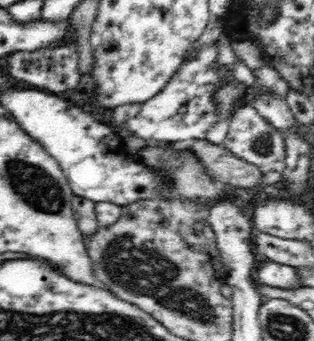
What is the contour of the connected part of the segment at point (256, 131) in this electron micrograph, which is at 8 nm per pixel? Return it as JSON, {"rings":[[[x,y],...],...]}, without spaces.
{"rings":[[[247,104],[241,106],[232,115],[228,133],[223,143],[233,155],[260,167],[264,173],[263,183],[271,185],[281,181],[286,166],[286,143],[280,131],[277,131],[259,112]]]}

